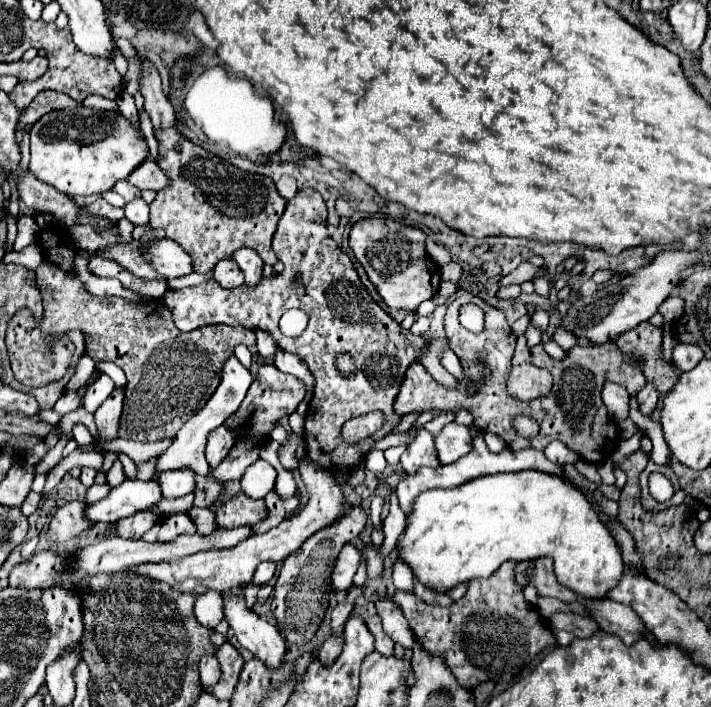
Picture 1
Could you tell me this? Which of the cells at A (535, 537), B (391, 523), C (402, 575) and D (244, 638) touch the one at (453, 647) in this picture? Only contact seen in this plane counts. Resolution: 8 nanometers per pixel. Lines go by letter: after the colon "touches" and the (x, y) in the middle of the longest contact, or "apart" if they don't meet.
A: touches (495, 571)
B: apart
C: touches (404, 591)
D: apart

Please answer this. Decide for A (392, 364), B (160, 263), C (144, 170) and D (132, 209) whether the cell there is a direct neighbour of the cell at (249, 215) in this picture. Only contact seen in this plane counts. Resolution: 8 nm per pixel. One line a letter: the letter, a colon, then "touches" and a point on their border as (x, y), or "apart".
A: touches (274, 232)
B: touches (183, 250)
C: touches (164, 173)
D: touches (148, 215)

